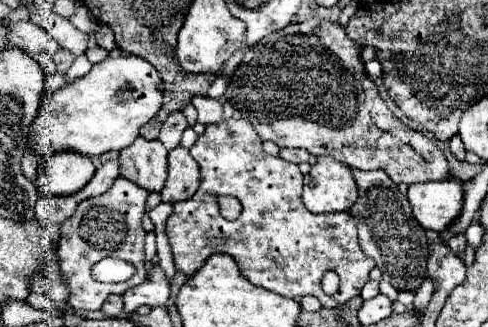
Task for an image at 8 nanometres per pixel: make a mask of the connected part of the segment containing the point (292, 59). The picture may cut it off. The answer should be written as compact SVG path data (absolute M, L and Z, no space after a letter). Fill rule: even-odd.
M314 16L302 24L290 24L282 32L262 38L244 54L226 88L226 100L254 126L262 140L270 140L278 148L304 148L314 156L332 156L350 168L384 170L394 184L410 186L418 182L448 180L450 166L442 150L434 140L406 128L388 110L374 82L362 70L364 62L360 60L358 48L360 46L346 36L346 30L338 22Z

